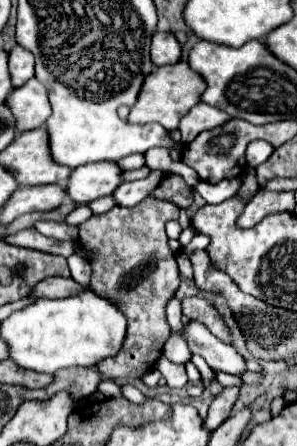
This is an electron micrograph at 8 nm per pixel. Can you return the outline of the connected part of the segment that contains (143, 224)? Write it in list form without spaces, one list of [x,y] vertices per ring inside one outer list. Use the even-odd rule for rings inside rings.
[[[145,198],[133,208],[119,208],[113,206],[105,214],[93,214],[89,220],[79,224],[79,242],[83,248],[91,252],[91,290],[109,300],[121,314],[127,318],[127,336],[117,356],[105,358],[97,364],[97,370],[111,380],[117,378],[133,378],[139,380],[143,372],[147,372],[155,360],[161,356],[163,344],[169,338],[169,324],[165,318],[165,306],[175,296],[179,288],[179,266],[175,260],[175,252],[169,248],[169,238],[165,232],[165,222],[179,218],[179,206],[173,202],[163,202],[155,198]]]

